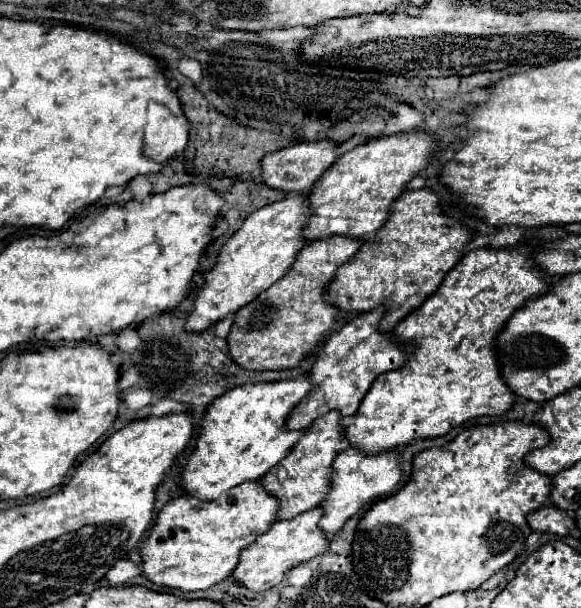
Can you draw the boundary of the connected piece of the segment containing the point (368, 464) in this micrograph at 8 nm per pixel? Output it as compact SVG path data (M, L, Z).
M356 448L342 450L332 462L332 486L324 502L320 504L320 508L324 510L324 518L320 518L320 528L324 530L324 534L334 536L360 508L390 496L400 484L400 476L400 456L396 450L388 450L378 456L364 456Z

